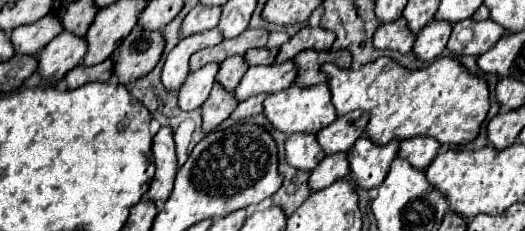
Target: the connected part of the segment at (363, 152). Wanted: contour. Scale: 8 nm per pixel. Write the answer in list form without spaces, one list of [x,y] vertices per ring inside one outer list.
[[[359,137],[347,153],[351,175],[355,183],[363,189],[379,187],[397,157],[399,141],[391,141],[385,147],[373,145],[367,137]]]

